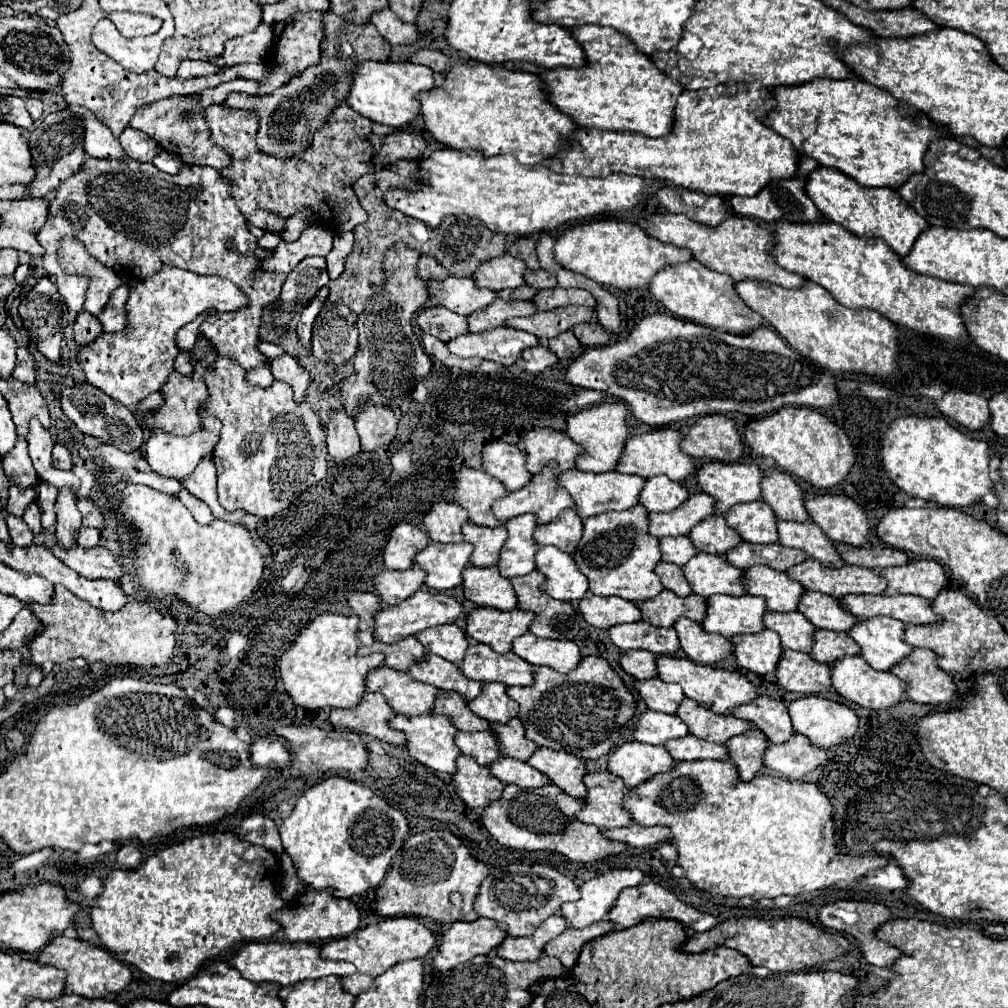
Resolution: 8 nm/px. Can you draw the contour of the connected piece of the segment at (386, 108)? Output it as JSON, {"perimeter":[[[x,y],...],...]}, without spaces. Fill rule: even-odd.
{"perimeter":[[[364,61],[358,63],[352,73],[352,85],[346,103],[348,107],[352,107],[354,111],[358,111],[360,115],[368,117],[374,123],[398,129],[412,121],[416,115],[420,115],[418,93],[432,89],[434,83],[436,83],[434,73],[424,65],[414,65],[408,61],[402,63]]]}

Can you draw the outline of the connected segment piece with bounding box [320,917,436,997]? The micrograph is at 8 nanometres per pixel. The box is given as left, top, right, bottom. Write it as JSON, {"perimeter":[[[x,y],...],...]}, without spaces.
{"perimeter":[[[386,917],[374,925],[362,927],[354,931],[348,937],[324,943],[320,947],[322,959],[342,959],[356,965],[356,973],[342,977],[342,987],[350,995],[360,995],[368,991],[372,985],[372,979],[376,979],[380,973],[384,973],[388,967],[394,967],[396,963],[404,959],[422,959],[428,955],[428,951],[434,947],[436,939],[430,929],[424,927],[424,923],[418,917]]]}

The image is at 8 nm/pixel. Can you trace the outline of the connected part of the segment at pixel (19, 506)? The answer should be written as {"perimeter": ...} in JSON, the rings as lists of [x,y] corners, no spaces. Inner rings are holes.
{"perimeter":[[[38,477],[38,481],[35,486],[23,489],[22,487],[16,487],[12,485],[10,487],[10,497],[8,497],[8,511],[16,517],[22,517],[24,509],[34,501],[35,488],[41,483],[41,479]]]}

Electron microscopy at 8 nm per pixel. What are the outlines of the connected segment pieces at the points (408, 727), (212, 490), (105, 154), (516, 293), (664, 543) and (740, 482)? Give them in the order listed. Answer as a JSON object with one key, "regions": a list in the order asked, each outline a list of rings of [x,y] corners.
{"regions":[[[[426,713],[426,715],[418,715],[418,717],[394,715],[388,723],[392,729],[406,733],[406,749],[412,759],[426,765],[432,771],[440,771],[440,773],[456,771],[456,757],[460,755],[460,751],[454,743],[456,727],[444,715],[434,715],[434,713]]],[[[204,457],[196,471],[192,471],[192,475],[188,479],[180,479],[182,487],[186,491],[190,491],[194,497],[202,499],[204,503],[208,503],[208,507],[212,509],[214,517],[218,519],[226,519],[226,521],[232,521],[232,523],[240,523],[244,511],[234,511],[234,513],[226,513],[218,499],[216,499],[216,469],[214,469],[214,463],[210,457]]],[[[70,107],[70,111],[84,127],[84,153],[88,157],[100,157],[100,159],[126,157],[120,141],[114,139],[112,131],[106,125],[98,123],[98,119],[94,115],[90,115],[82,107]]],[[[522,285],[522,287],[518,287],[518,289],[504,289],[504,291],[500,291],[498,295],[500,295],[500,297],[504,297],[504,299],[530,301],[530,299],[532,299],[536,293],[538,293],[536,289],[532,289],[532,287],[528,287],[528,285]]],[[[668,537],[668,539],[660,539],[660,553],[662,553],[662,557],[660,557],[662,561],[676,563],[682,567],[698,551],[694,549],[694,545],[688,537]]],[[[708,461],[696,471],[696,487],[716,503],[716,515],[724,515],[732,505],[760,499],[762,471],[746,463]]]]}

